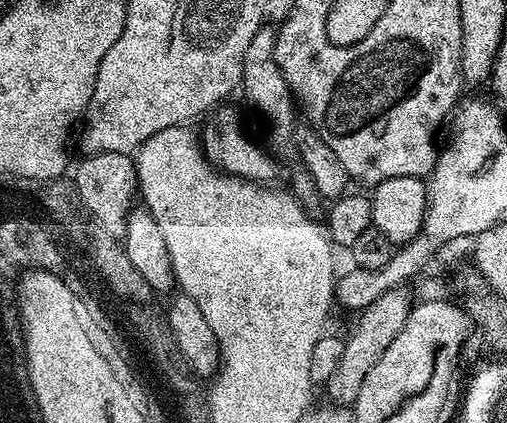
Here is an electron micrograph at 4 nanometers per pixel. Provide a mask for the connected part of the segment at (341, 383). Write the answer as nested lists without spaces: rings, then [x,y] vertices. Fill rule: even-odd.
[[[398,288],[383,292],[375,304],[371,304],[365,310],[360,311],[357,324],[350,332],[349,338],[344,339],[343,360],[339,362],[339,368],[331,376],[329,382],[324,383],[323,390],[330,394],[332,401],[337,404],[352,404],[359,396],[359,388],[363,388],[363,380],[367,380],[367,372],[379,364],[379,356],[391,348],[391,340],[399,336],[403,324],[407,324],[407,316],[411,309],[408,289]]]

